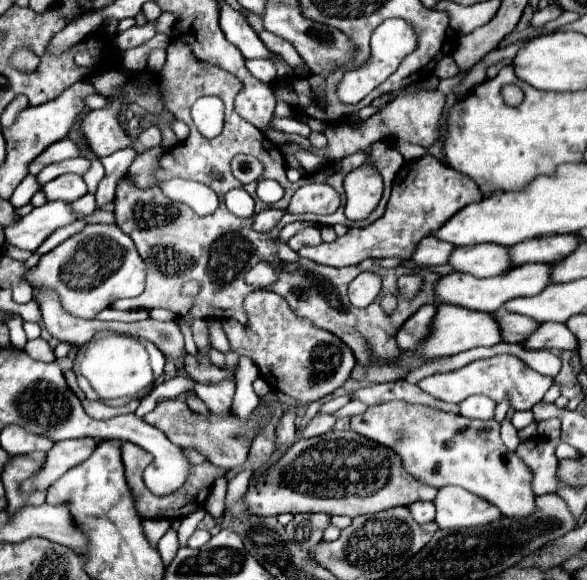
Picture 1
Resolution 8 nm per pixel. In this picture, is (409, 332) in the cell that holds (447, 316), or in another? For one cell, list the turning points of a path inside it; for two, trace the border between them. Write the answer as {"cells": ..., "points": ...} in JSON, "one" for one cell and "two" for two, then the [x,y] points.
{"cells":"two","points":[[413,354],[432,330],[433,318],[437,315],[439,306]]}

